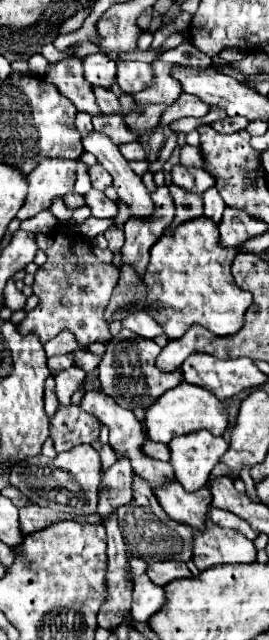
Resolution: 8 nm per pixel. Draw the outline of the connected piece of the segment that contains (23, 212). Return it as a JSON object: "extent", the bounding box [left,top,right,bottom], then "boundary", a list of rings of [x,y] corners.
{"extent":[17,158,77,218],"boundary":[[[51,158],[41,162],[41,166],[37,166],[37,170],[33,170],[27,178],[29,192],[17,218],[33,218],[41,210],[47,210],[55,198],[71,194],[75,184],[75,166],[77,162],[61,162]]]}

